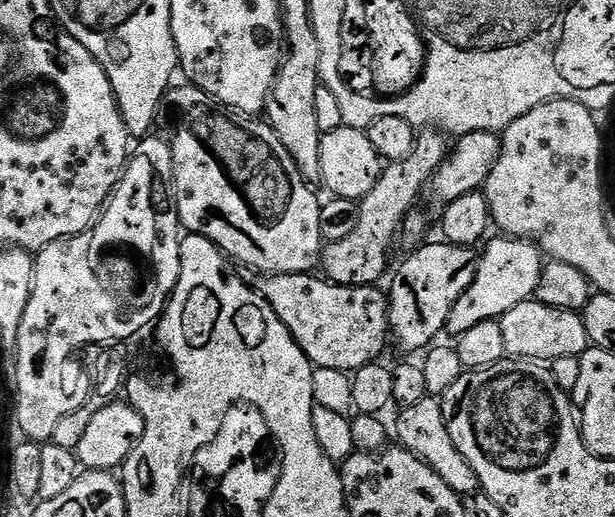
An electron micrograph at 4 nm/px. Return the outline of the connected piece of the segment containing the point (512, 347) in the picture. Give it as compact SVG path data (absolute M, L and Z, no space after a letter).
M535 300L510 308L499 323L506 339L506 355L516 360L551 364L556 358L579 358L590 346L586 324L577 311L550 308Z

